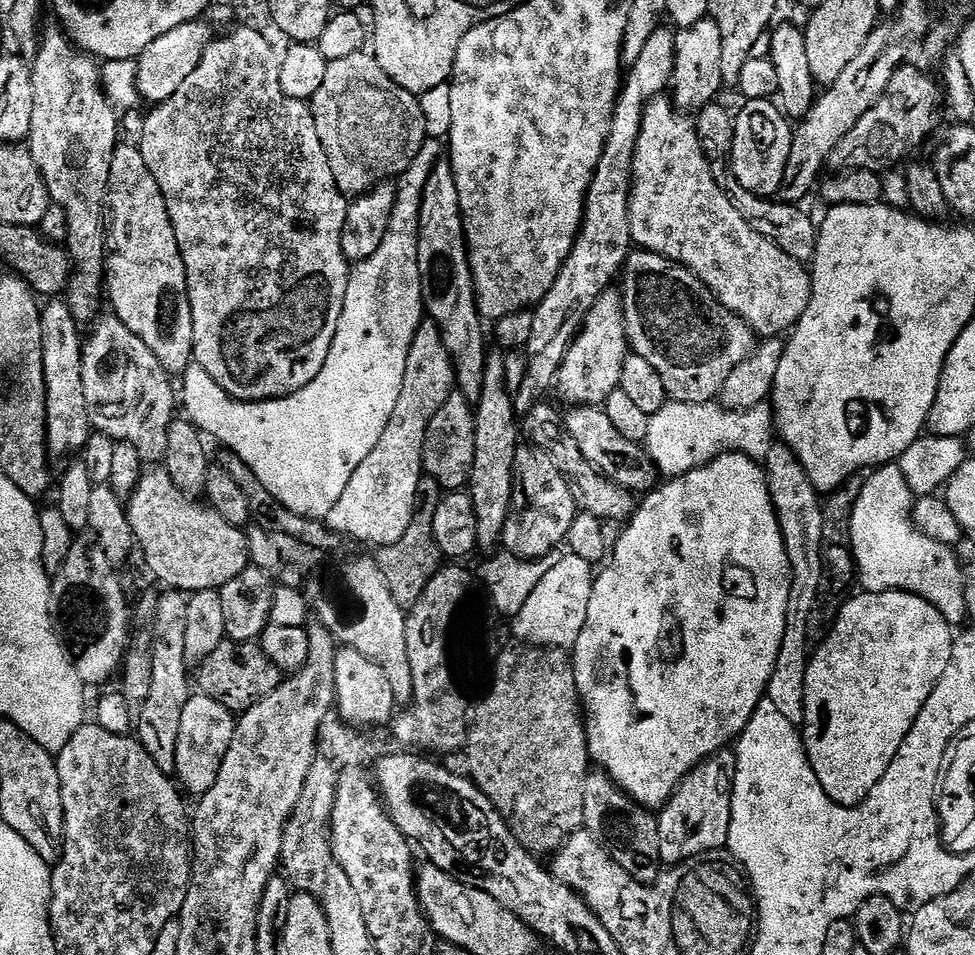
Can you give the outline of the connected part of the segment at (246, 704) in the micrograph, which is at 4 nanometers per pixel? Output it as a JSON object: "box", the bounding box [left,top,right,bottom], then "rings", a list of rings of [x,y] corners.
{"box":[198,639,282,714],"rings":[[[225,639],[204,661],[198,665],[200,672],[199,691],[226,706],[233,714],[250,710],[266,694],[274,694],[282,682],[280,667],[260,649],[259,643]]]}

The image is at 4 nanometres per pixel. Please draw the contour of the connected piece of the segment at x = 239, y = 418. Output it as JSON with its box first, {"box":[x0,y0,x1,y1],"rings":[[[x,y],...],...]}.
{"box":[182,138,441,520],"rings":[[[429,138],[422,150],[418,150],[418,158],[410,162],[410,170],[398,177],[396,201],[386,238],[382,238],[382,246],[378,246],[370,258],[359,261],[349,271],[346,302],[342,306],[342,318],[338,318],[338,330],[334,334],[330,354],[326,354],[326,366],[322,366],[322,374],[318,374],[310,386],[280,400],[235,400],[195,362],[189,364],[182,374],[182,408],[188,411],[185,412],[187,419],[205,437],[213,436],[218,443],[224,444],[220,446],[238,454],[238,458],[254,470],[258,482],[262,482],[262,486],[266,486],[266,490],[270,490],[282,506],[294,510],[294,514],[315,520],[328,517],[338,498],[342,498],[342,490],[350,486],[354,470],[358,470],[358,466],[366,462],[366,454],[378,446],[378,438],[382,438],[382,430],[386,430],[386,422],[390,422],[394,414],[398,394],[402,394],[402,378],[406,378],[406,358],[410,354],[414,334],[426,319],[422,282],[418,274],[418,226],[426,178],[430,178],[430,170],[434,170],[441,158],[441,141]]]}

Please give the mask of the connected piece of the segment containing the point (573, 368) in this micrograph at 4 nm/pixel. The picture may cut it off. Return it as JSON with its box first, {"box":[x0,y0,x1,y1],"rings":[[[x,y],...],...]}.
{"box":[558,291,630,406],"rings":[[[619,291],[603,292],[594,302],[584,326],[576,333],[576,339],[568,347],[566,358],[560,367],[558,392],[572,406],[600,406],[620,387],[622,366],[630,353],[626,322],[624,321],[624,297]]]}

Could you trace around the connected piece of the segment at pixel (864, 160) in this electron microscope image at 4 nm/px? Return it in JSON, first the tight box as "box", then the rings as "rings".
{"box":[827,62,942,174],"rings":[[[912,62],[901,64],[894,78],[890,78],[890,86],[886,86],[882,98],[878,98],[878,102],[858,118],[854,130],[834,146],[827,167],[833,168],[831,171],[836,174],[854,170],[883,174],[903,165],[909,159],[907,156],[931,134],[936,111],[941,111],[942,88],[935,82],[922,69],[915,68]]]}

